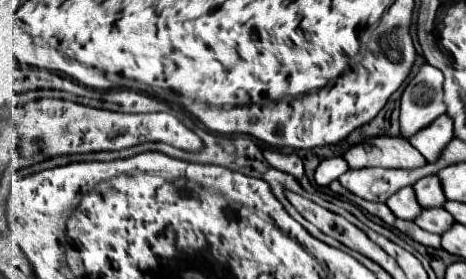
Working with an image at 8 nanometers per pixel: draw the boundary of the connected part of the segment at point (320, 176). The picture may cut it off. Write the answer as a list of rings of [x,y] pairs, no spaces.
[[[329,157],[325,161],[319,163],[319,167],[315,169],[315,183],[317,185],[327,185],[331,181],[335,181],[339,175],[343,175],[347,171],[347,163],[343,157]]]

